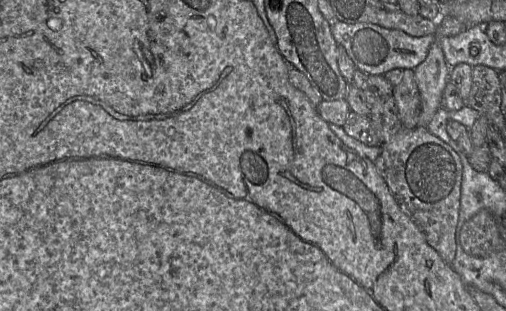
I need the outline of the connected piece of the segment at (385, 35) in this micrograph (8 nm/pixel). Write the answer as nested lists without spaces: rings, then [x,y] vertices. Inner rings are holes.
[[[335,20],[330,25],[338,47],[346,51],[358,70],[368,75],[384,75],[396,68],[414,70],[426,59],[435,42],[433,35],[414,37],[401,30],[387,29],[371,23],[348,24]]]

